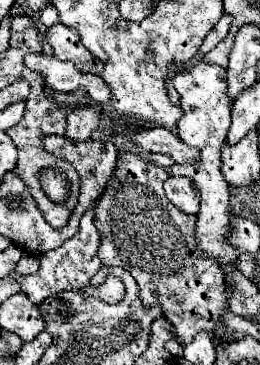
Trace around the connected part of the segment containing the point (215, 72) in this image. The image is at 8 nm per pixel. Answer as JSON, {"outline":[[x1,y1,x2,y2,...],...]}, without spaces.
{"outline":[[199,62,197,66,193,66,193,70,177,72,177,76,173,78,173,86,181,94,181,108,185,112,183,118,179,120,177,134,187,146,199,150,201,156,199,160,189,164,173,164,171,174,189,176,195,182,201,194,201,210,197,214,197,230,195,230,197,246,221,264,225,272,225,280,229,280,229,270,231,266,235,266,237,252,233,250,233,246,225,242,225,232,229,230,229,216,231,216,229,184,221,174,221,146,225,144,227,126,231,122,231,102,227,102,225,96,225,86,227,86,225,82,227,82,227,70,207,62]]}

